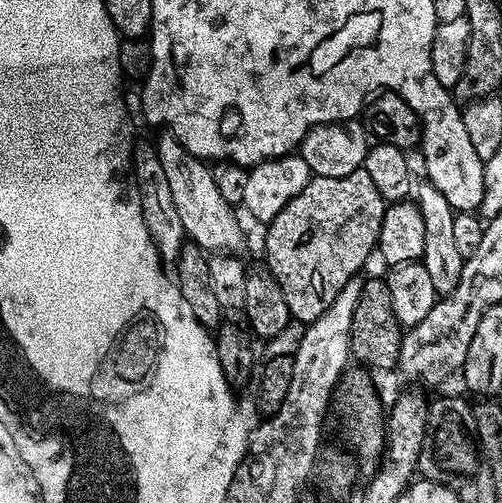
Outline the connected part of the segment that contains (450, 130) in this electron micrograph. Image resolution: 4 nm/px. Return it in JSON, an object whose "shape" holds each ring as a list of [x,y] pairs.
{"shape":[[[451,95],[443,104],[431,100],[419,112],[421,125],[421,143],[419,152],[423,154],[426,179],[444,194],[452,209],[458,212],[476,211],[485,192],[484,161],[479,159],[477,150],[470,144],[466,131],[462,109]]]}

